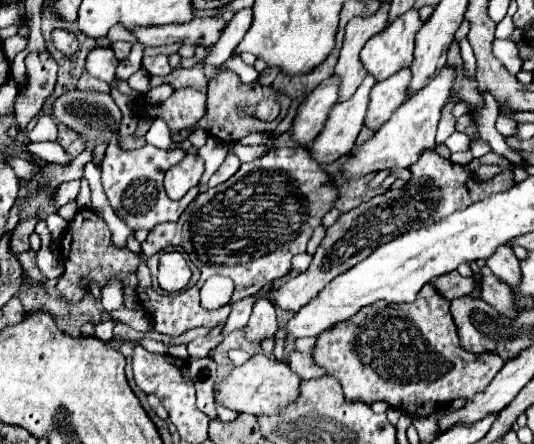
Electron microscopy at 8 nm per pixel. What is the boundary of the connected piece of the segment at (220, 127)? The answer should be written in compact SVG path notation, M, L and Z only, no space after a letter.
M220 72L218 76L214 76L210 80L210 84L208 84L208 104L206 104L208 110L206 110L204 118L194 128L180 130L178 134L174 134L172 140L174 142L182 142L182 140L188 138L190 132L194 132L198 128L206 130L210 136L214 136L216 140L220 140L224 144L238 142L238 140L242 140L244 136L248 136L252 132L272 132L278 126L278 120L274 120L270 124L262 124L260 120L238 120L238 112L234 112L234 104L242 104L242 100L246 100L246 102L258 102L258 100L264 98L260 90L254 92L254 90L238 90L238 88L240 88L240 78L234 72Z

